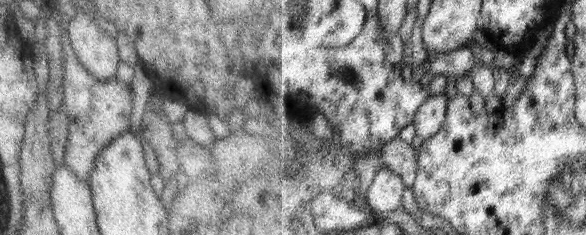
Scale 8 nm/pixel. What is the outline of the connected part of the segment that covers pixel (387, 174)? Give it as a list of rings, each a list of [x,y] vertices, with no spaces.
[[[385,167],[376,174],[370,190],[365,194],[366,204],[378,215],[398,210],[402,206],[402,194],[406,190],[402,177],[394,175]]]

